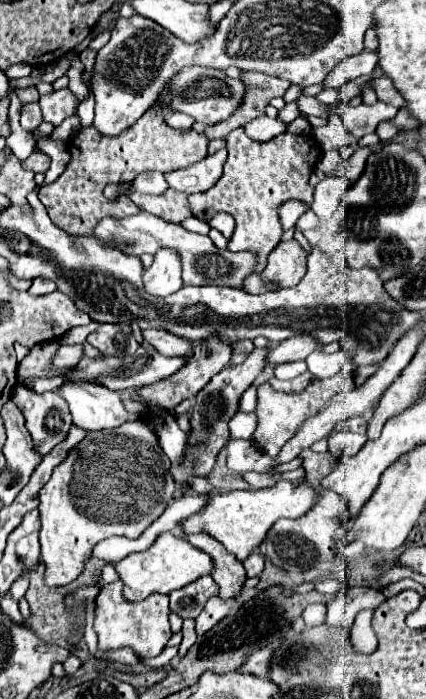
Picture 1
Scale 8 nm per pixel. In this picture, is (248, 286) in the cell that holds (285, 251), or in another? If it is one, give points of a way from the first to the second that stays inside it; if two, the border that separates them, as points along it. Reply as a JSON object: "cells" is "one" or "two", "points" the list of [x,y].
{"cells":"two","points":[[260,274],[260,278],[262,278],[264,284],[274,284],[276,286],[279,286],[281,289]]}

